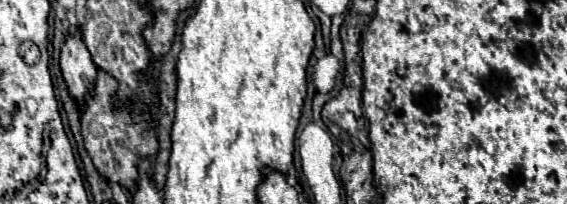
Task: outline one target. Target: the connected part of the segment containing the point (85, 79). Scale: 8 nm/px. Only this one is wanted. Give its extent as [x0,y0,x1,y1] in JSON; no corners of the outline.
[60,36,98,102]

